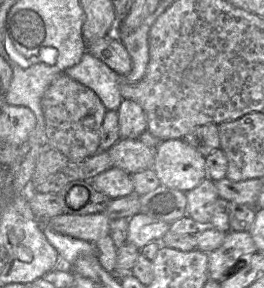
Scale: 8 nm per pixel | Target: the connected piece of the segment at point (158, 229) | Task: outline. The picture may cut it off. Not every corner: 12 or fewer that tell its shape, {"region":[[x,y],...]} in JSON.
{"region":[[137,213],[127,242],[141,249],[161,242],[169,223]]}

